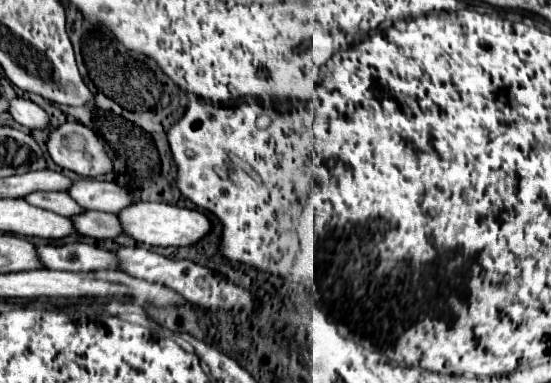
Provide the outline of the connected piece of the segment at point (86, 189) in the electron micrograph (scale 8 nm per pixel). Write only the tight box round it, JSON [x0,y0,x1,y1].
[68,179,138,213]

